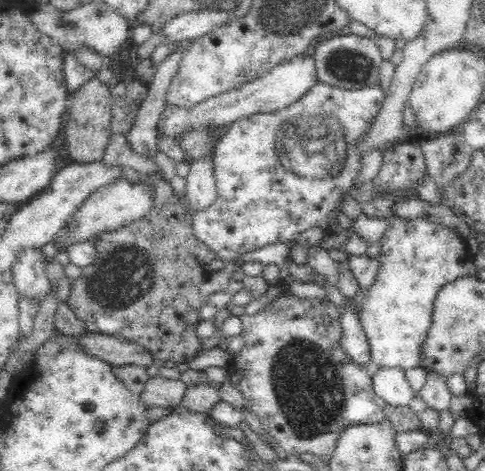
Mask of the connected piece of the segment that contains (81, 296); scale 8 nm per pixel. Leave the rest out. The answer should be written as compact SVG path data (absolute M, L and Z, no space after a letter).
M162 174L159 176L142 176L142 180L155 187L154 208L148 212L148 216L144 216L144 218L140 218L140 220L136 220L136 222L114 229L113 231L101 232L95 236L96 238L91 242L92 245L96 247L96 258L88 267L81 268L81 275L72 284L67 304L73 310L74 314L84 322L86 330L90 332L120 337L132 343L139 344L148 350L148 352L151 352L154 357L158 357L162 361L170 360L175 363L187 363L189 360L192 360L192 358L198 356L198 350L201 343L197 339L197 334L195 333L196 325L199 323L197 310L206 300L199 293L199 284L204 277L208 276L210 270L208 266L217 257L208 249L208 246L200 242L194 234L192 222L193 212L188 209L185 198L174 195L172 186L170 186L166 180L164 181L162 179Z

